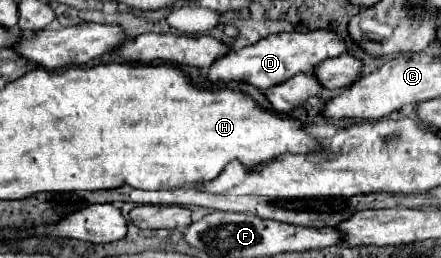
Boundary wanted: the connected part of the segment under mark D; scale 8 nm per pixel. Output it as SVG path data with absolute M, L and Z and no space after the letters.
M308 30L308 32L282 32L282 34L272 34L252 46L240 48L240 50L230 50L224 58L216 60L210 70L208 70L208 80L210 82L244 82L252 84L256 88L272 88L276 84L286 82L294 74L300 72L312 72L316 64L336 58L340 54L348 52L348 42L342 40L336 32L328 30Z

